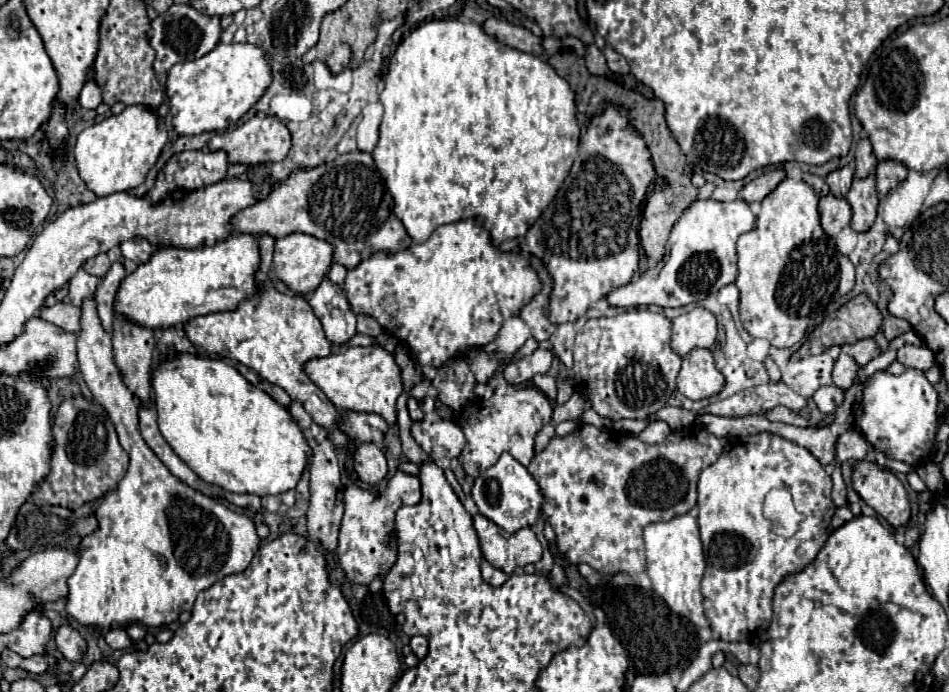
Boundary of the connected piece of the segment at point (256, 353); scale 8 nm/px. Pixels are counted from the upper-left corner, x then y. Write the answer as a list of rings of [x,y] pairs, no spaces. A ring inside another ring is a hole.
[[[271,236],[257,238],[257,246],[261,252],[259,270],[255,274],[257,292],[253,296],[247,296],[247,302],[239,302],[235,310],[211,312],[207,316],[197,316],[189,320],[185,324],[187,338],[197,348],[203,348],[205,352],[215,356],[223,356],[231,360],[235,358],[237,362],[255,370],[263,380],[269,380],[271,384],[281,386],[293,400],[299,400],[303,404],[303,408],[311,414],[311,418],[319,426],[323,426],[329,432],[335,448],[343,448],[349,438],[337,426],[339,410],[303,372],[303,366],[307,360],[331,354],[331,342],[327,342],[321,322],[313,314],[307,300],[301,296],[291,296],[275,290],[275,284],[269,280],[273,244],[275,244],[275,238]]]

